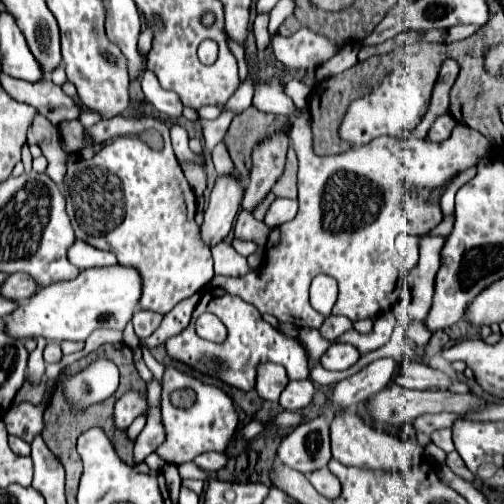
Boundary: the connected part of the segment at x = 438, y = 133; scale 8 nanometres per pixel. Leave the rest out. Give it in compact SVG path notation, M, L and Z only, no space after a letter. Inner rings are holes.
M445 113L445 115L441 115L441 117L435 119L433 129L429 131L429 135L425 139L433 141L433 143L441 143L441 141L445 141L445 139L451 137L451 129L453 127L455 127L455 119L449 113Z

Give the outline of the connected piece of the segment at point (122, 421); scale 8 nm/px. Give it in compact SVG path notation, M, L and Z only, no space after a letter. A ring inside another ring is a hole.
M127 391L123 397L117 399L115 407L113 407L113 427L123 431L125 427L129 427L133 423L133 419L137 419L139 415L149 415L149 401L147 401L147 393L139 393L139 391Z

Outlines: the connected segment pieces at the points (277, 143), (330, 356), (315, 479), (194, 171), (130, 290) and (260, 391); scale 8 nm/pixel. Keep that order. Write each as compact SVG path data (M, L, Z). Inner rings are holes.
M279 129L261 143L253 147L253 167L249 173L249 183L245 187L243 195L243 207L249 211L255 209L255 205L271 191L273 183L281 177L285 167L285 155L289 147L289 135L287 131Z
M335 343L329 347L329 351L323 355L321 365L329 371L345 371L351 365L355 365L359 361L361 353L357 351L355 345L349 343Z
M327 467L313 471L309 475L309 481L327 499L337 499L341 495L341 483L339 483L339 479Z
M184 163L182 169L184 171L187 181L191 183L195 195L203 195L207 187L207 175L205 175L205 170L202 167L194 165L195 163Z
M115 265L85 269L75 279L41 287L27 301L19 303L19 307L5 319L5 333L21 341L37 337L47 341L85 341L91 331L101 327L123 331L137 307L139 291L141 279L131 267Z
M261 363L257 367L257 381L255 381L255 391L261 399L265 401L277 401L283 387L289 383L287 373L281 365L277 363Z

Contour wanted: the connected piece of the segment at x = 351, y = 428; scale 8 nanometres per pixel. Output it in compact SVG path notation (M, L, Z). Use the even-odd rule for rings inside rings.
M343 413L333 419L331 423L331 451L333 459L347 465L347 467L361 467L361 469L381 469L381 471L397 471L409 473L413 465L423 459L423 447L409 439L397 439L393 435L381 433L373 429L365 419L355 413Z

